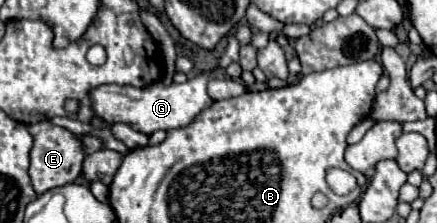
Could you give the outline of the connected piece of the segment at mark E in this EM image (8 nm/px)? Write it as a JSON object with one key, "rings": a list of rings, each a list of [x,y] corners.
{"rings":[[[51,121],[35,123],[29,129],[35,137],[35,145],[33,145],[33,151],[31,151],[31,169],[29,169],[35,191],[41,195],[49,189],[73,183],[81,175],[81,163],[83,163],[83,157],[85,157],[85,153],[81,149],[81,141],[71,131],[57,127]]]}

